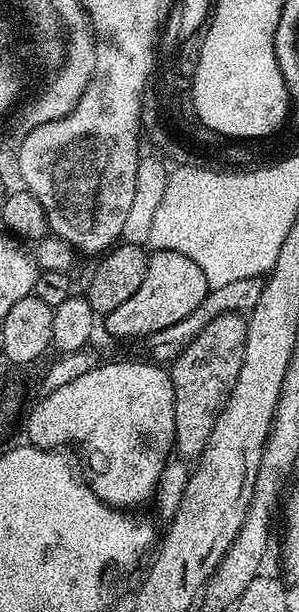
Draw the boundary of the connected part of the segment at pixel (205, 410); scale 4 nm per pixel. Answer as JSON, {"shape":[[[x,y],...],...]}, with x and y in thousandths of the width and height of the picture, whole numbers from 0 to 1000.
{"shape":[[[813,515],[719,518],[569,595],[562,606],[582,637],[582,735],[635,755],[686,735],[739,667],[783,634],[819,580],[823,536]]]}

